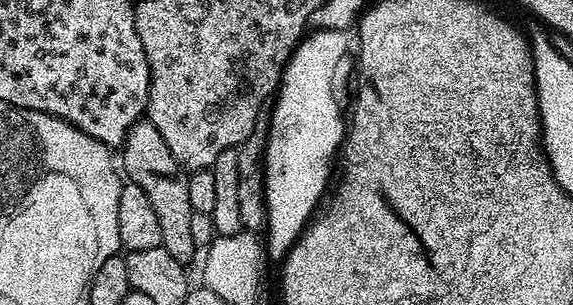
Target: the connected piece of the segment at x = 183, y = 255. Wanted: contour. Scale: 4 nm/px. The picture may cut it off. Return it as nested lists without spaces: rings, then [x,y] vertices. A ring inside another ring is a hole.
[[[146,117],[131,125],[128,137],[121,145],[120,154],[121,170],[130,174],[129,182],[144,189],[148,201],[152,201],[152,209],[156,209],[156,217],[160,221],[162,247],[183,265],[189,264],[189,260],[197,254],[198,248],[192,238],[194,210],[192,201],[188,201],[187,172],[179,168],[176,157],[172,157],[164,137],[160,137],[156,125],[152,125]]]

